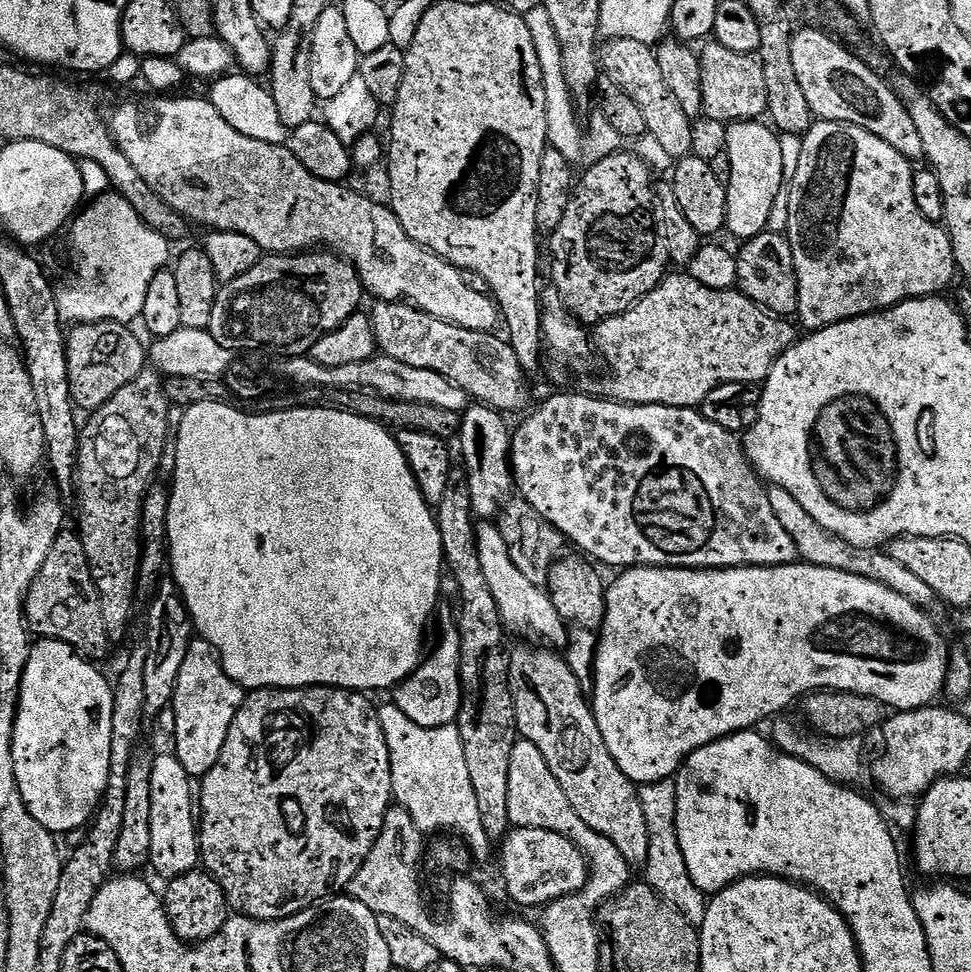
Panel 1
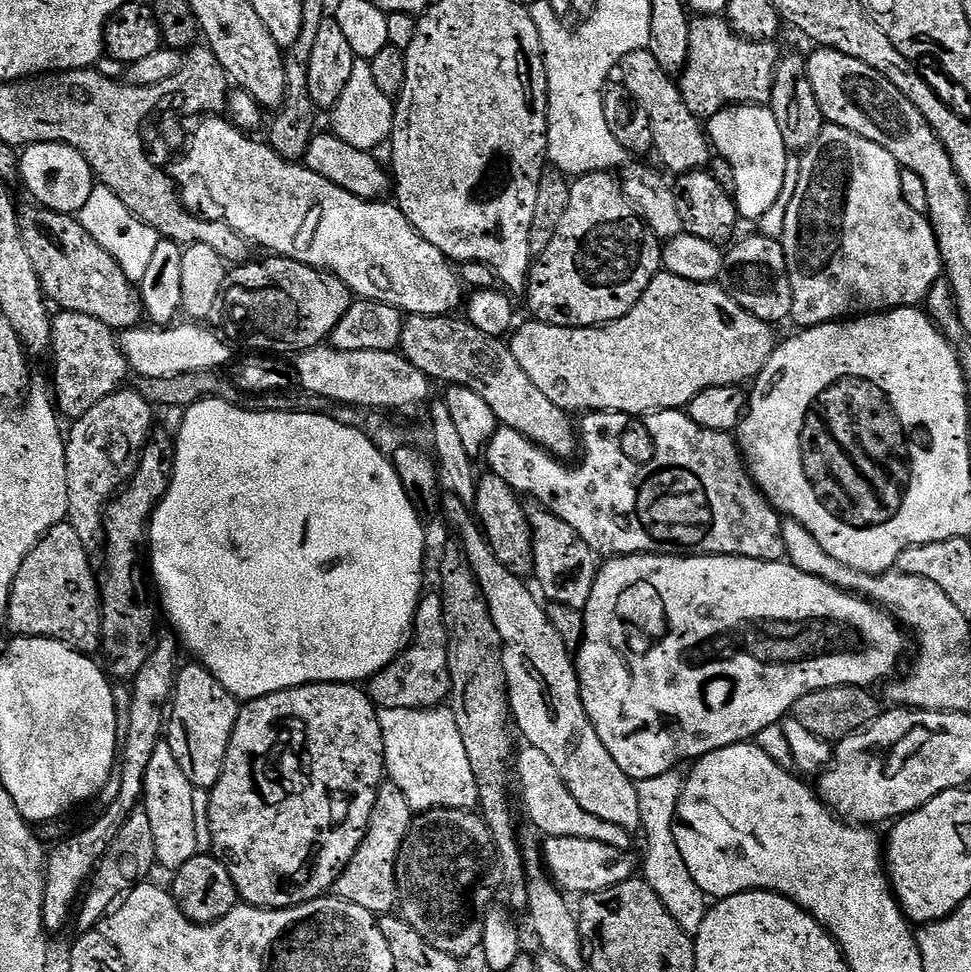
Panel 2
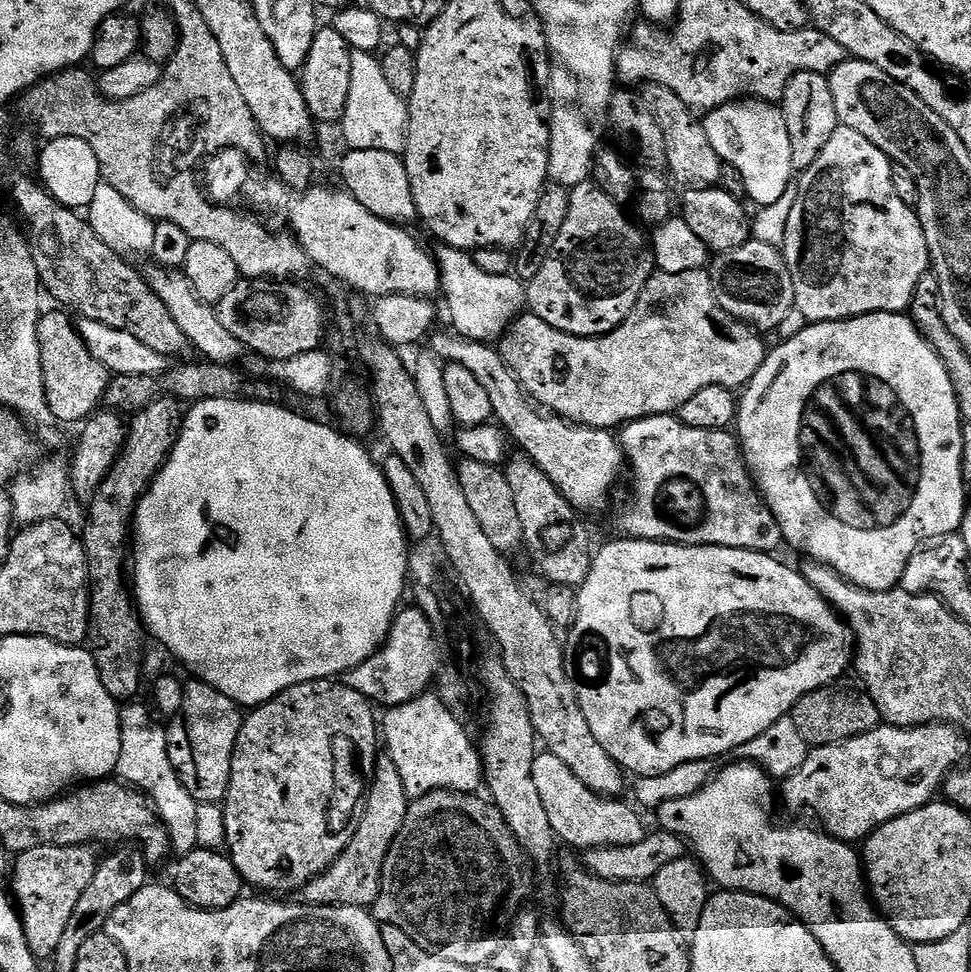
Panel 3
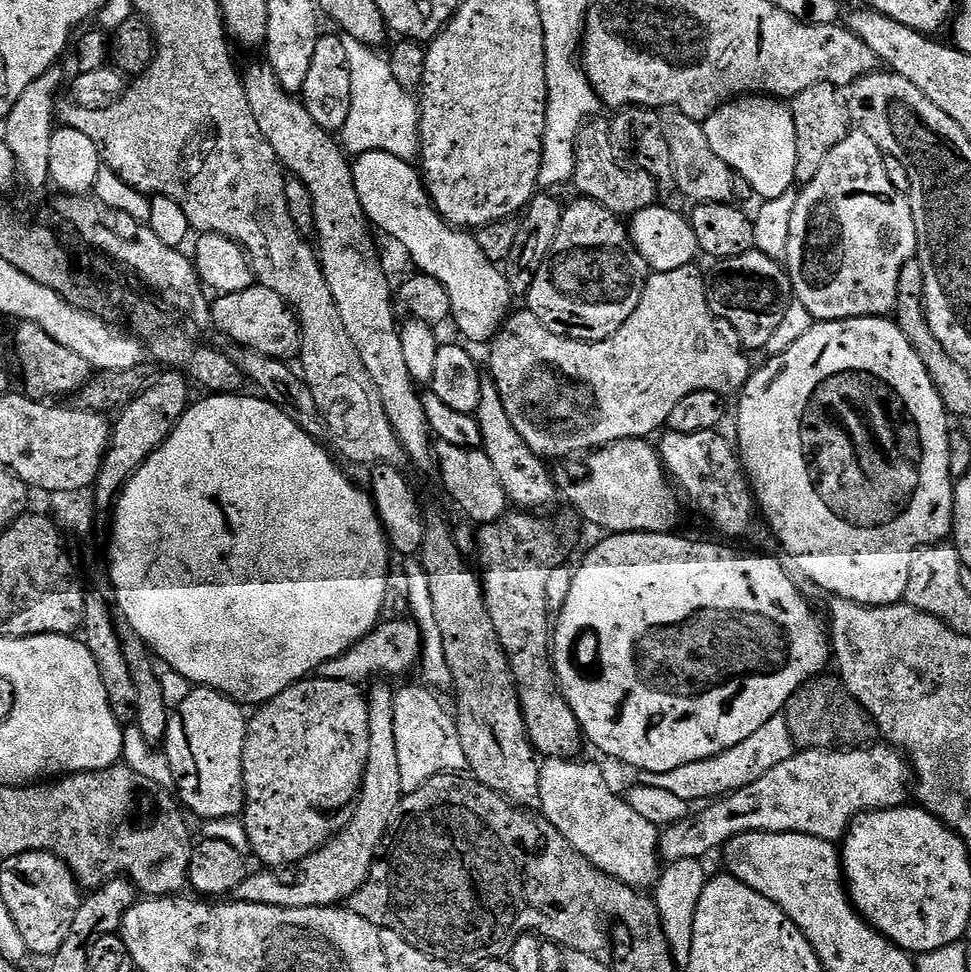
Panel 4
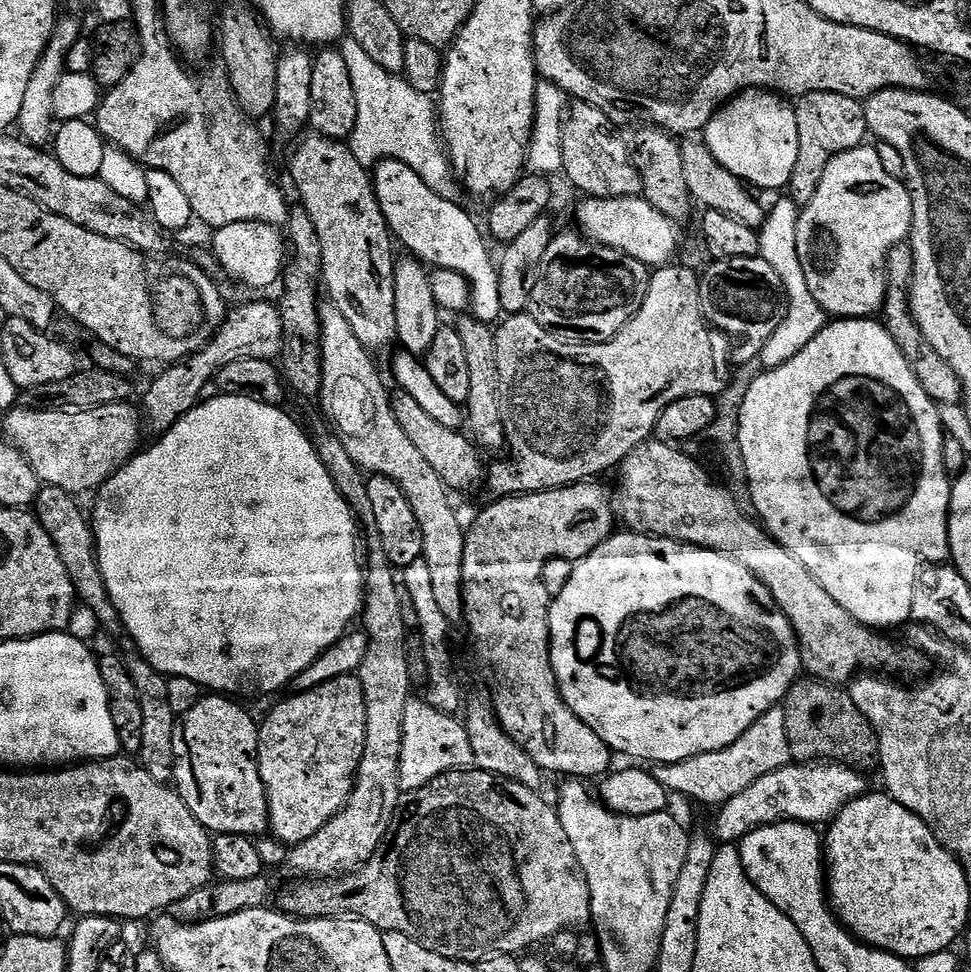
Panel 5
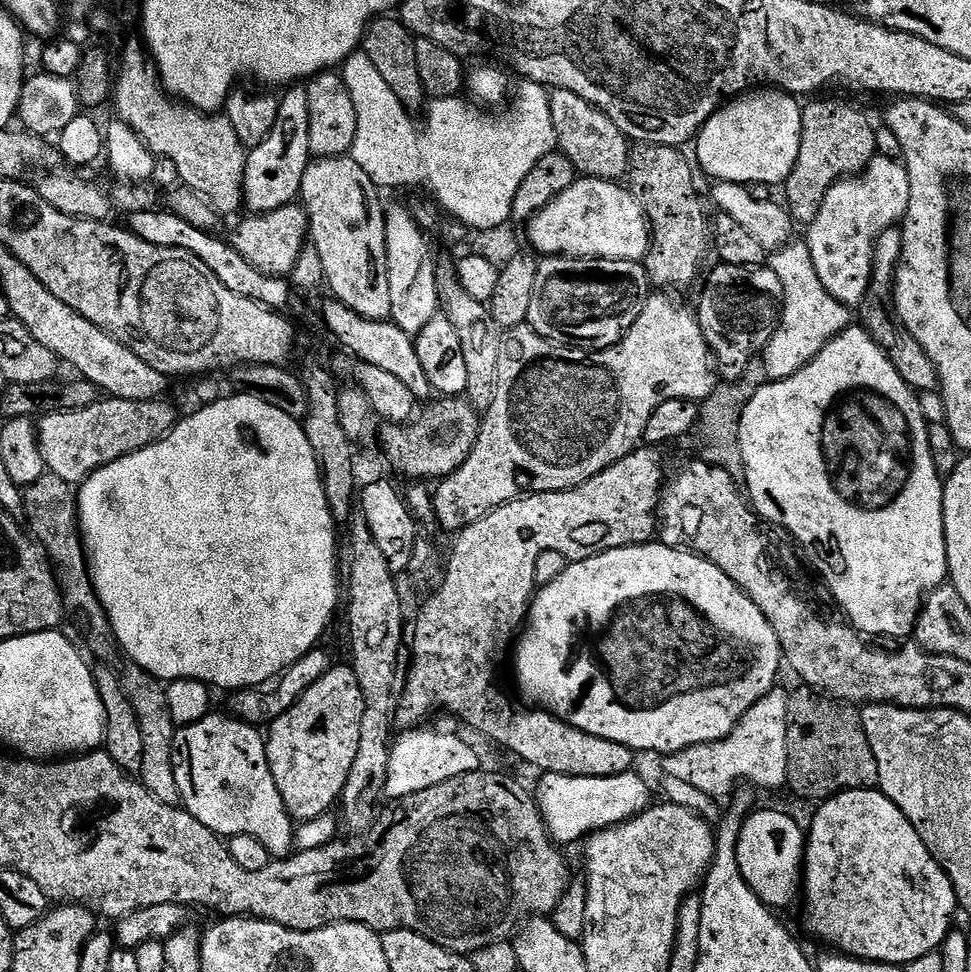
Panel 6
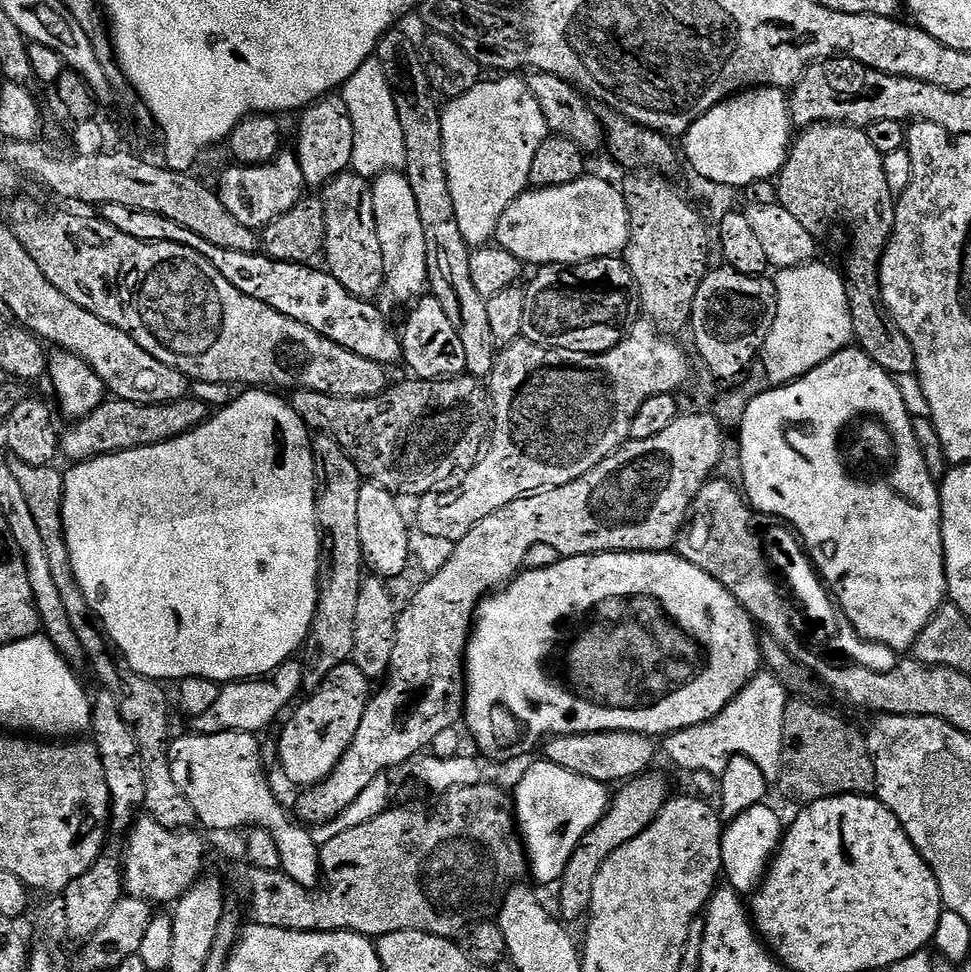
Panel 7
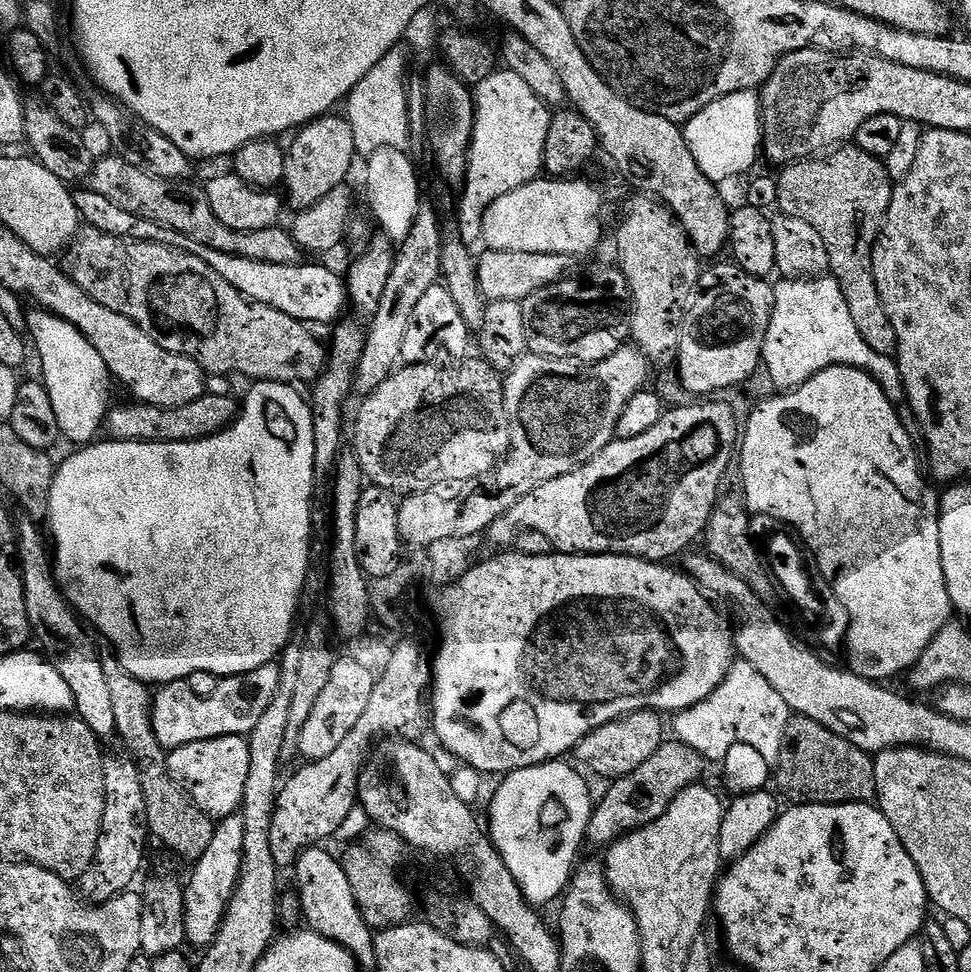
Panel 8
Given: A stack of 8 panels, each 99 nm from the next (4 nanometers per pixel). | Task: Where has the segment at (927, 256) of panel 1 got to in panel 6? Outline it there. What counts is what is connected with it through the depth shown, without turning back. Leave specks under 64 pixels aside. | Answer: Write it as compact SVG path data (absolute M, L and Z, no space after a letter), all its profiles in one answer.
M876 155L863 172L837 182L826 194L822 206L812 223L807 225L806 243L810 250L810 258L814 258L814 270L818 270L818 278L822 286L838 302L849 306L859 306L864 300L866 290L872 277L872 255L876 249L876 240L888 228L895 228L903 221L906 210L910 206L910 178L900 160L891 160Z

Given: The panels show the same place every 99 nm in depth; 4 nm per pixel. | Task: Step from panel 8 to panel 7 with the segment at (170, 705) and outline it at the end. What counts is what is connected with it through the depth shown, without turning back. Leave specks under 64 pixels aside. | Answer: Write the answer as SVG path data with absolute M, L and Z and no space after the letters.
M293 658L286 661L282 667L276 669L271 678L234 680L231 684L223 685L218 694L218 700L214 702L214 706L201 716L195 717L195 731L201 736L218 734L219 732L251 732L260 734L263 728L270 727L276 719L279 721L285 715L284 707L296 695L301 695L303 668L303 663L299 659Z

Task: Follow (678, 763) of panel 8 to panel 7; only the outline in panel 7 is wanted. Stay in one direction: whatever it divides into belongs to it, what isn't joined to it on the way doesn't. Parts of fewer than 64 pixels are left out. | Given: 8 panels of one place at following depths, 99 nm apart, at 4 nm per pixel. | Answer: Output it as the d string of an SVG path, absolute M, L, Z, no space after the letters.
M645 774L636 776L632 780L623 781L611 793L608 808L604 817L590 829L578 842L578 846L572 851L570 862L566 862L566 870L560 875L558 889L560 888L560 912L558 916L561 921L568 920L583 921L589 915L592 906L592 895L594 894L594 882L601 866L626 842L638 838L642 830L646 830L658 818L664 805L670 799L668 793L668 780L664 776L652 776Z

